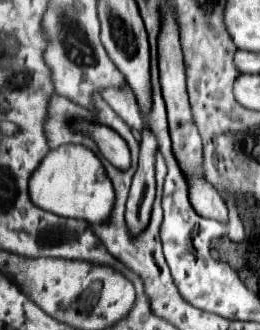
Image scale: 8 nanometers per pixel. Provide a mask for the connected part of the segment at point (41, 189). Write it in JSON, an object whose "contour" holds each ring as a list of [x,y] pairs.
{"contour":[[[67,144],[67,146],[59,146],[55,150],[51,150],[39,164],[39,168],[31,174],[31,180],[29,180],[29,196],[31,196],[31,202],[47,212],[53,212],[53,214],[59,214],[59,216],[65,216],[65,218],[81,218],[89,224],[103,224],[109,214],[111,214],[111,208],[113,208],[113,202],[115,202],[115,194],[113,194],[113,186],[111,186],[111,180],[105,176],[103,180],[97,178],[97,170],[101,168],[101,160],[91,152],[87,150],[85,146],[79,146],[79,144]]]}

